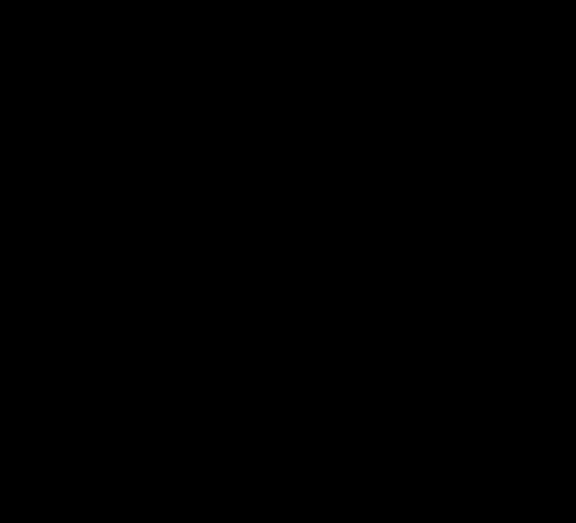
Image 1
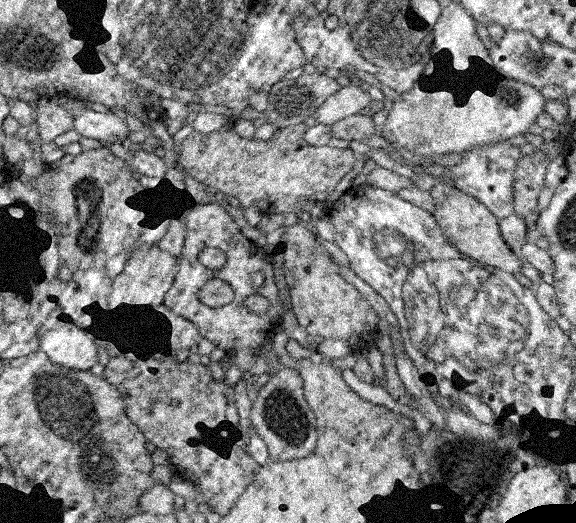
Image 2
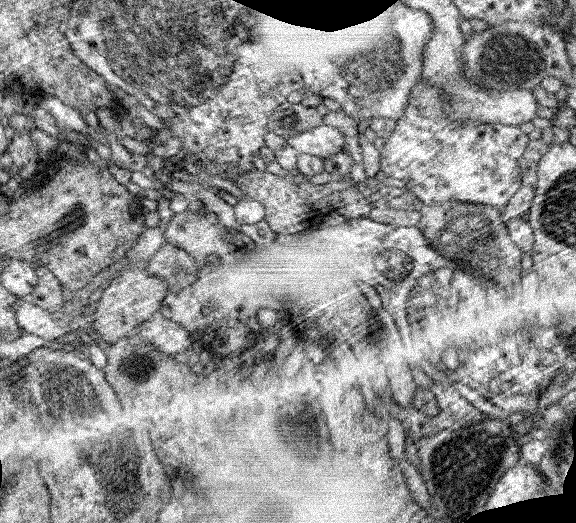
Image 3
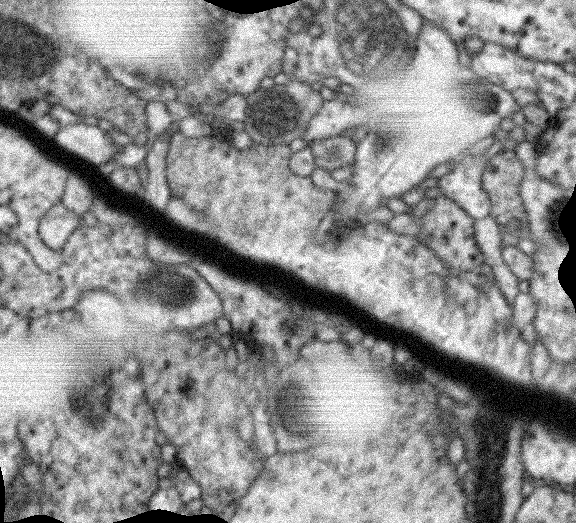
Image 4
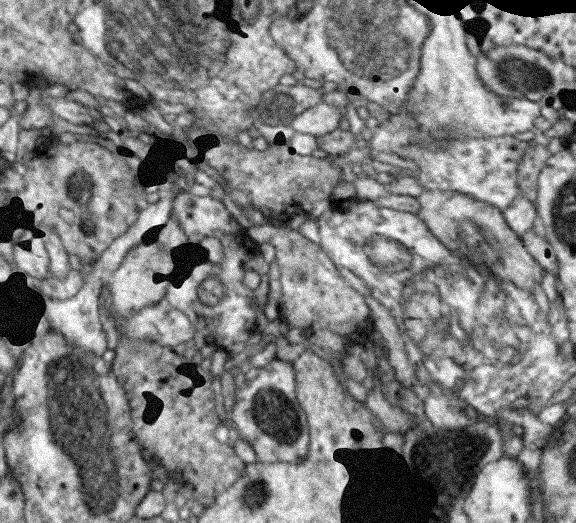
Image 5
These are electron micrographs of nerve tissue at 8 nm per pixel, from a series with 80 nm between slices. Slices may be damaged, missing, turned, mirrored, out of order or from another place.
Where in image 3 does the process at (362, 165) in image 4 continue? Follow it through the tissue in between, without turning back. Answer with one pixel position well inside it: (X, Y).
(442, 64)

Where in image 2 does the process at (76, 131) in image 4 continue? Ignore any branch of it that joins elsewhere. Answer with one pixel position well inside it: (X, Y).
(106, 127)

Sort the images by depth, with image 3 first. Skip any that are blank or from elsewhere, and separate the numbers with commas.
3, 5, 2, 4

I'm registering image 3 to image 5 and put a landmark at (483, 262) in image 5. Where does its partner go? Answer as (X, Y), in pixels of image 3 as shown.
(469, 256)

